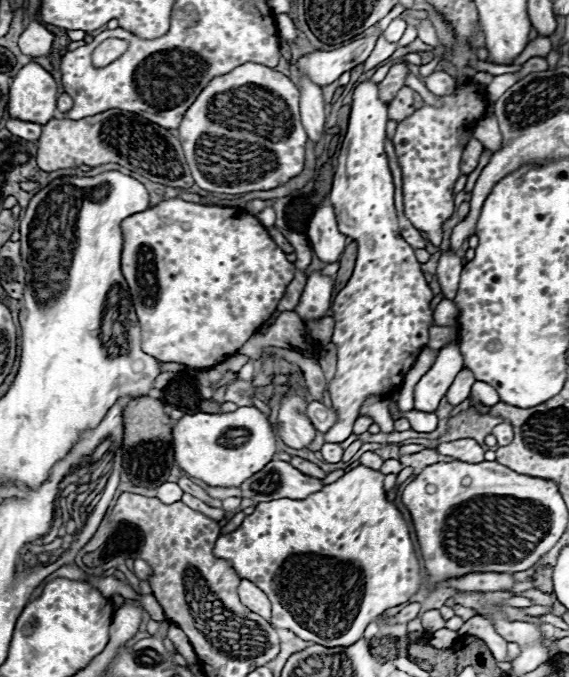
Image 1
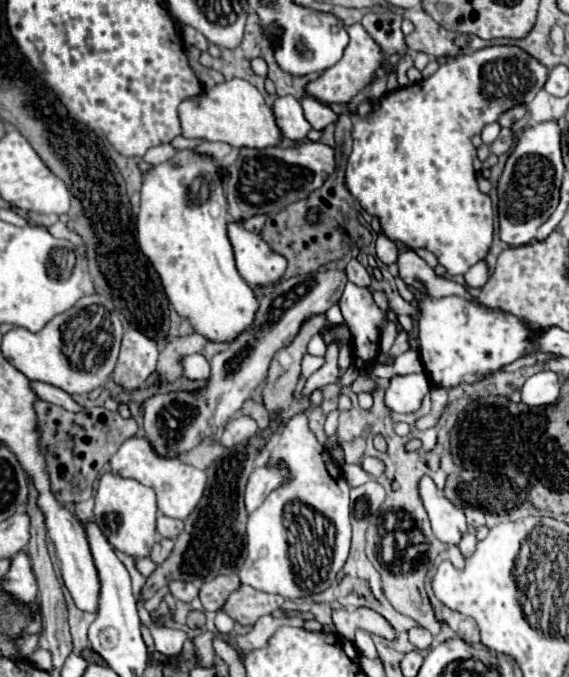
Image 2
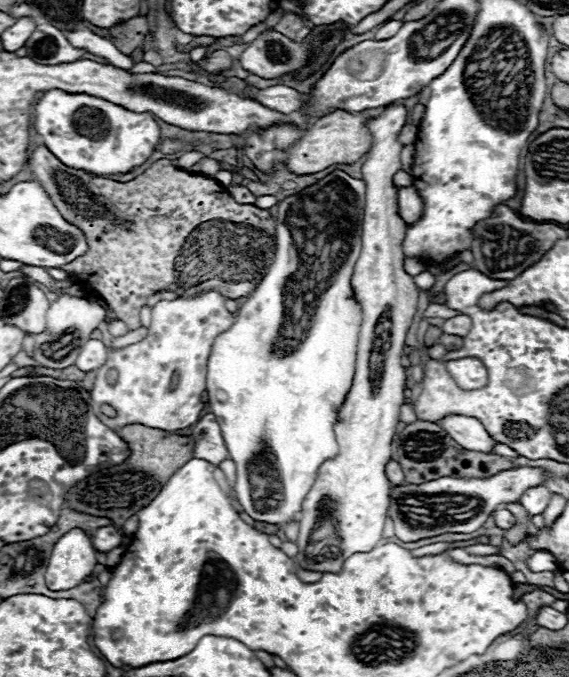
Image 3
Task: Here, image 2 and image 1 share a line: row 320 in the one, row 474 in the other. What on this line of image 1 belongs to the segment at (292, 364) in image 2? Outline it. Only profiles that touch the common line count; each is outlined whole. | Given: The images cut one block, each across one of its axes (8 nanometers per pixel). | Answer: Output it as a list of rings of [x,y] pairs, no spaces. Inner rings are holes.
[[[294,456],[294,458],[290,460],[290,464],[292,464],[294,468],[298,468],[298,470],[300,470],[302,474],[306,474],[306,476],[314,476],[314,478],[326,478],[326,472],[324,472],[322,468],[318,468],[316,464],[312,464],[312,462],[304,460],[304,458]]]

